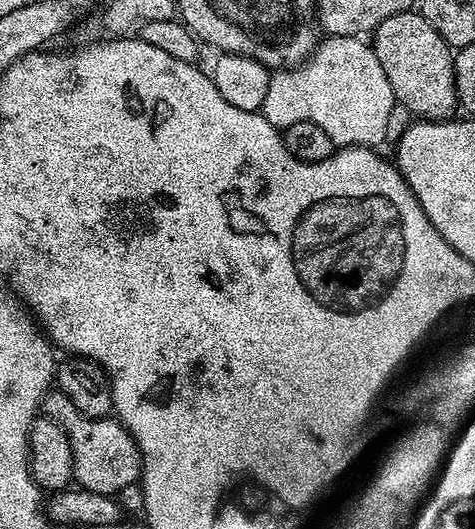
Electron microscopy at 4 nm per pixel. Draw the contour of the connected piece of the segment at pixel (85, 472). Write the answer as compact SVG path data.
M58 389L48 390L41 400L41 411L48 419L61 421L73 449L74 482L93 493L114 496L122 487L136 482L141 475L139 450L133 437L114 417L85 417Z

